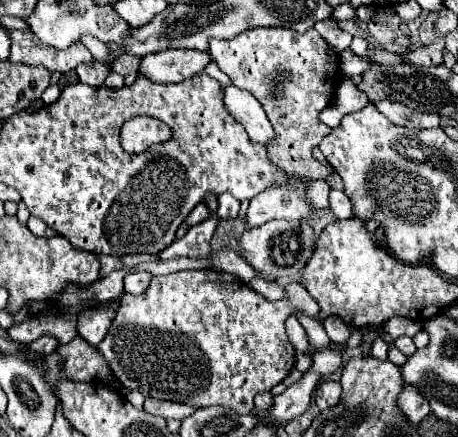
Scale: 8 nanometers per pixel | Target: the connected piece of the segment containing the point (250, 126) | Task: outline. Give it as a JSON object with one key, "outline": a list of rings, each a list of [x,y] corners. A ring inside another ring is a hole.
{"outline":[[[236,85],[224,87],[224,105],[232,113],[232,117],[242,123],[248,131],[248,135],[262,143],[268,145],[274,141],[274,129],[262,109],[262,105],[252,97],[250,93],[244,93],[242,89],[236,89]]]}

